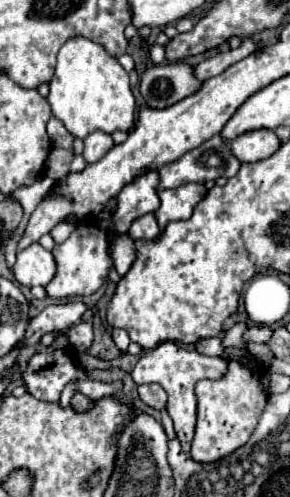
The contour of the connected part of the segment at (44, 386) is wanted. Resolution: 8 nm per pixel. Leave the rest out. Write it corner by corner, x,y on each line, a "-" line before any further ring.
71,350
35,354
23,372
27,392
45,402
57,402
63,386
75,378
87,378
87,374
77,366

